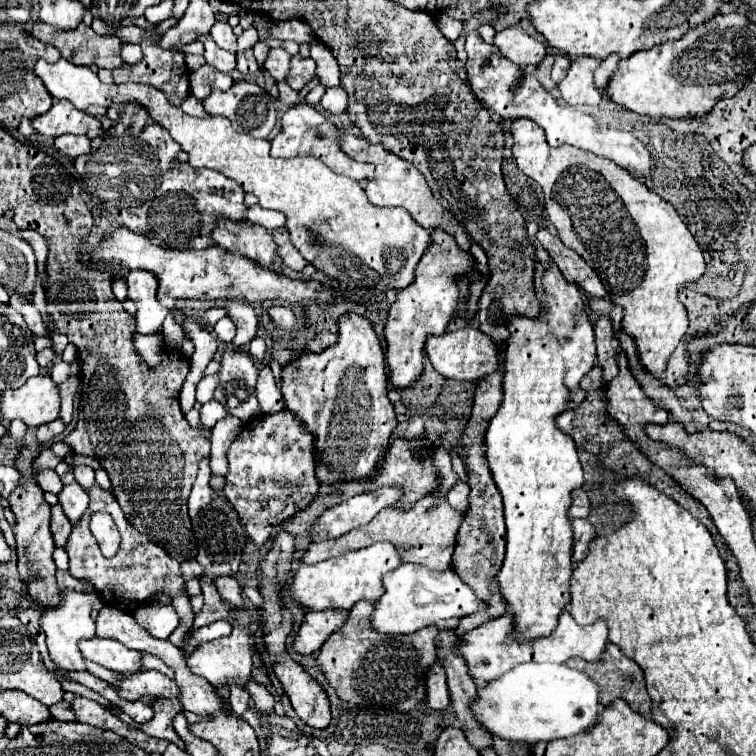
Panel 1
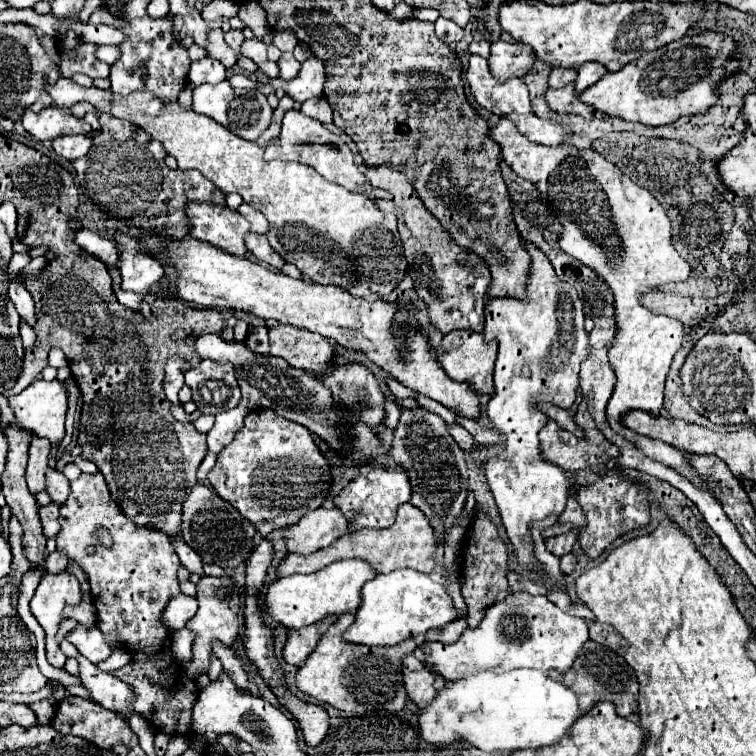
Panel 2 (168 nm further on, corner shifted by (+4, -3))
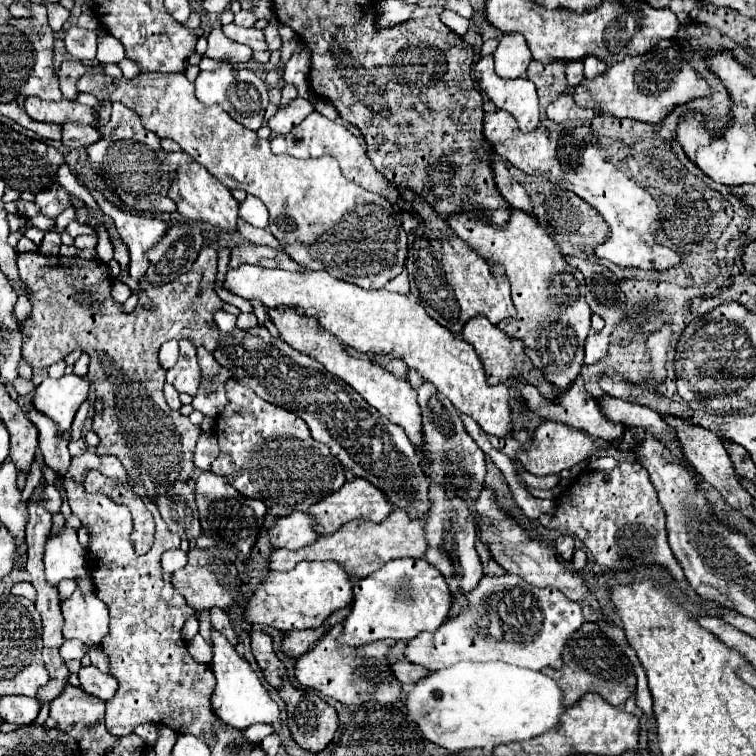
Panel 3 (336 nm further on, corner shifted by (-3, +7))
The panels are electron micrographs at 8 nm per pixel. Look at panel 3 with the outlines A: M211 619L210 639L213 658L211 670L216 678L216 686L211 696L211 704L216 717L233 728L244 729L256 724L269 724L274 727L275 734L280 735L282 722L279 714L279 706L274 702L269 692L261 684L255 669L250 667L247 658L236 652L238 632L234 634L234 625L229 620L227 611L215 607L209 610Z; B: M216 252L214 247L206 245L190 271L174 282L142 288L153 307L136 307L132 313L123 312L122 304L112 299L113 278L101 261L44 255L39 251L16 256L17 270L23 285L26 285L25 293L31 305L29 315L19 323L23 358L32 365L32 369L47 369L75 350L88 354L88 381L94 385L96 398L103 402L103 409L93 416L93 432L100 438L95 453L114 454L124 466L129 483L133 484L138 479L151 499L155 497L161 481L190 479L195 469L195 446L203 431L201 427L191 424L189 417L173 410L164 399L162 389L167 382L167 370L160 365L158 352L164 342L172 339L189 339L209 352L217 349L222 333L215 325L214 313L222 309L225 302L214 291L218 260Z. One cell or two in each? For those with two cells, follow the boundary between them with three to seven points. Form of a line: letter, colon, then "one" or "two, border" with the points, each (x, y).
A: two, border (211, 627), (213, 626), (217, 629), (234, 647)
B: one

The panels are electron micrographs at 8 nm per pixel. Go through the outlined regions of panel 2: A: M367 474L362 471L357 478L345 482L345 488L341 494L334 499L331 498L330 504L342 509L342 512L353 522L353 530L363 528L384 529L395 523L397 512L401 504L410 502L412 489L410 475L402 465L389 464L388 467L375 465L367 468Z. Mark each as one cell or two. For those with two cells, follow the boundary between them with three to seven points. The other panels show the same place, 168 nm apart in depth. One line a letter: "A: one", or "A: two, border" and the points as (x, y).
A: one

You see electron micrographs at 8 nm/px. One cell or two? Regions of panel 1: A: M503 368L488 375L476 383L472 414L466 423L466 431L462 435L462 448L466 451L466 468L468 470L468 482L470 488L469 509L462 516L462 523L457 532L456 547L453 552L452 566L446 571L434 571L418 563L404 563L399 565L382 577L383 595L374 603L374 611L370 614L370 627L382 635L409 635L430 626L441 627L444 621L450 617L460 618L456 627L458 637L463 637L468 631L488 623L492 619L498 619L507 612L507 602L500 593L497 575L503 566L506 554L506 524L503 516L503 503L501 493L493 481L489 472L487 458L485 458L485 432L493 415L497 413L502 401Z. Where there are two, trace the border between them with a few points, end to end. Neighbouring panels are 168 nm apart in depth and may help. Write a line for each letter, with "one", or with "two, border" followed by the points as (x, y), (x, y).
A: two, border (452, 567), (454, 572), (486, 605), (484, 608), (480, 608), (460, 618)

